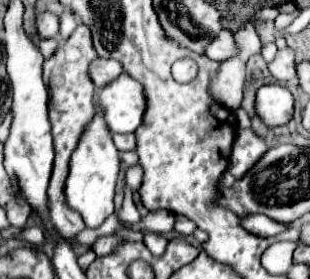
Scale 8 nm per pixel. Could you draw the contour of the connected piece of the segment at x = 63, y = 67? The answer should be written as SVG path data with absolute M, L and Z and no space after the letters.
M79 24L75 32L49 56L43 64L43 80L49 90L49 120L51 120L51 132L53 132L53 146L55 146L55 162L53 162L53 176L49 184L49 208L51 208L51 222L61 232L63 238L71 240L81 230L85 230L85 222L81 216L65 206L63 200L63 184L69 172L69 156L77 146L77 140L83 132L83 126L93 116L93 98L95 98L95 84L89 80L89 64L99 58L97 52L93 52L93 40L89 28L85 24Z

